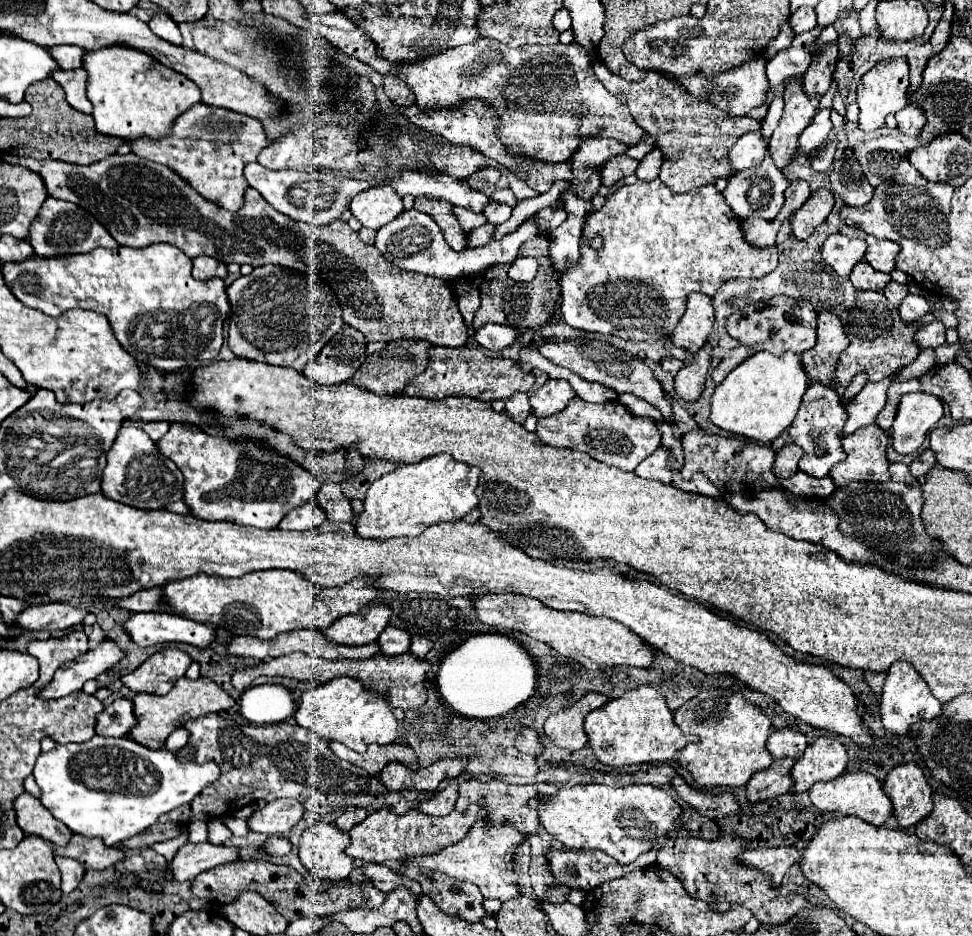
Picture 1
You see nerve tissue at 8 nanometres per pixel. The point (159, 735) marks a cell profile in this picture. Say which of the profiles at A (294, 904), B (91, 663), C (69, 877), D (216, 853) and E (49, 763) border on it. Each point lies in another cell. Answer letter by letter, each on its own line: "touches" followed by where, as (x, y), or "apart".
A: apart
B: apart
C: apart
D: apart
E: touches (142, 744)

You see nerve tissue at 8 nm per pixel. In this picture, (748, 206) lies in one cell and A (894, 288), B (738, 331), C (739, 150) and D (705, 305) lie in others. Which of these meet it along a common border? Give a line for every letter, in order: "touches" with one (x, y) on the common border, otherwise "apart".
A: apart
B: apart
C: touches (751, 167)
D: apart

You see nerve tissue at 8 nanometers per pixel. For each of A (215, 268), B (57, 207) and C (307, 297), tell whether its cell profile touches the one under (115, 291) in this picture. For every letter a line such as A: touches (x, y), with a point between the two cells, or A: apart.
A: touches (200, 278)
B: touches (76, 253)
C: touches (228, 301)

